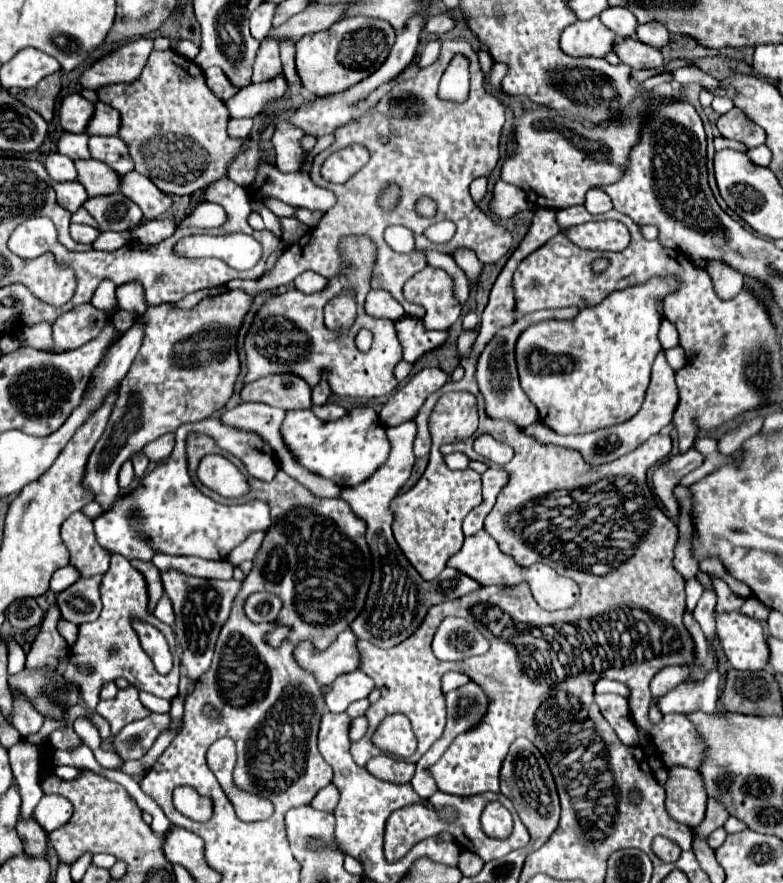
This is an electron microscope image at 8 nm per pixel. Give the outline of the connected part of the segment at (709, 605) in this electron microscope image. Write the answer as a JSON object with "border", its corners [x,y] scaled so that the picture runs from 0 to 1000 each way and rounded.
{"border":[[[902,667],[899,674],[894,676],[889,690],[886,690],[886,699],[894,706],[897,715],[902,717],[904,726],[909,726],[912,715],[914,715],[914,706],[912,706],[912,685],[914,685],[914,672],[912,667]]]}

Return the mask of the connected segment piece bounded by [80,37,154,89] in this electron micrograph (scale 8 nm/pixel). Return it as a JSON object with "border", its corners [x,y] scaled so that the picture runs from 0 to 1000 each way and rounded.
{"border":[[[171,44],[151,58],[125,67],[115,78],[105,83],[102,94],[110,101],[128,101],[143,94],[169,94],[179,87],[194,58],[194,44]]]}

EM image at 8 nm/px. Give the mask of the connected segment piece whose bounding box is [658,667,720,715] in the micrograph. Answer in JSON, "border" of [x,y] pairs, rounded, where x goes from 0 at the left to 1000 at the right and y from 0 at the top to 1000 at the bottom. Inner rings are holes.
{"border":[[[909,755],[907,764],[897,773],[871,773],[863,780],[858,780],[853,787],[843,792],[843,805],[851,807],[884,807],[884,805],[899,805],[899,807],[914,807],[914,794],[917,794],[917,773],[920,764],[917,758]]]}

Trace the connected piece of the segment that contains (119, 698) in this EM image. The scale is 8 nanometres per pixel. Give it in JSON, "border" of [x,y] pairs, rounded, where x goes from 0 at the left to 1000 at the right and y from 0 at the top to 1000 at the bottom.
{"border":[[[163,778],[151,783],[151,787],[140,794],[128,794],[123,801],[123,807],[130,810],[143,826],[143,832],[148,832],[158,821],[184,814],[192,810],[192,803],[186,803],[176,792],[176,780]]]}

